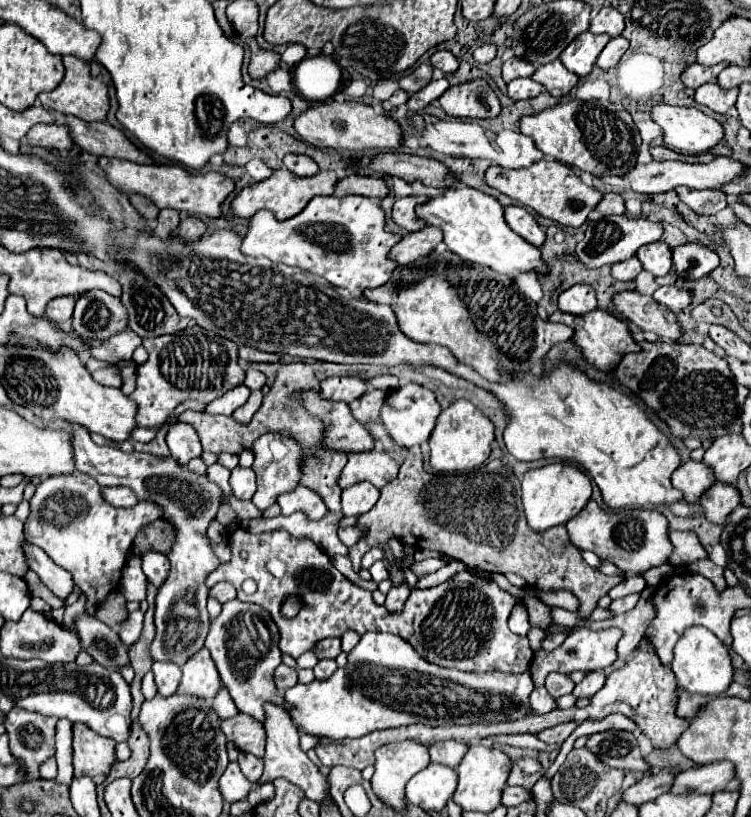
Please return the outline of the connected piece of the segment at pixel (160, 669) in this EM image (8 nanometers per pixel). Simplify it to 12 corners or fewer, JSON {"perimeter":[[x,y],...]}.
{"perimeter":[[173,662],[153,664],[157,694],[173,696],[181,668]]}

